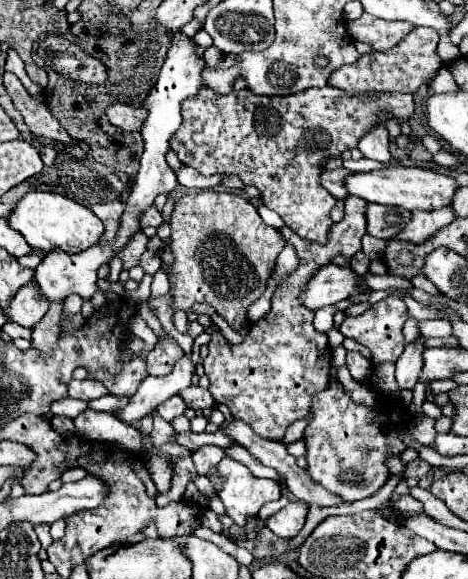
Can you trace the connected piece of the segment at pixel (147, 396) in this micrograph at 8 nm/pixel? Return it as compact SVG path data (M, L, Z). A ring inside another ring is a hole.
M180 357L168 375L146 377L140 383L136 395L130 397L130 403L120 409L118 419L132 423L132 421L142 419L144 415L150 415L152 409L156 409L162 401L166 401L168 397L190 387L194 371L196 371L196 367L190 361L190 357Z

